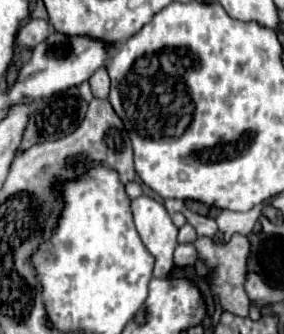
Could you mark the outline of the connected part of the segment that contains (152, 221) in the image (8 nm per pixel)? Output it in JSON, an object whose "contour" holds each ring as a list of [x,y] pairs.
{"contour":[[[141,195],[131,201],[131,211],[135,219],[137,233],[141,235],[145,247],[155,257],[157,279],[163,279],[173,269],[173,251],[177,247],[177,227],[171,221],[165,205],[149,195]]]}

